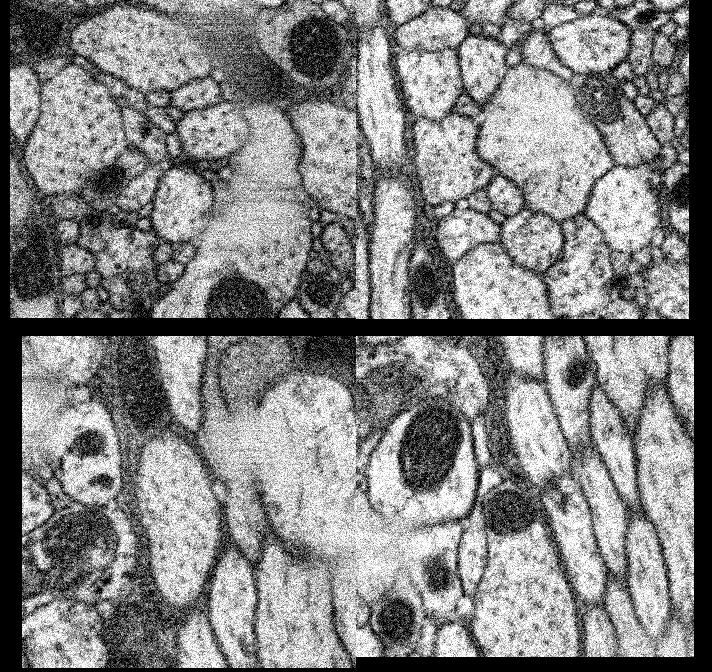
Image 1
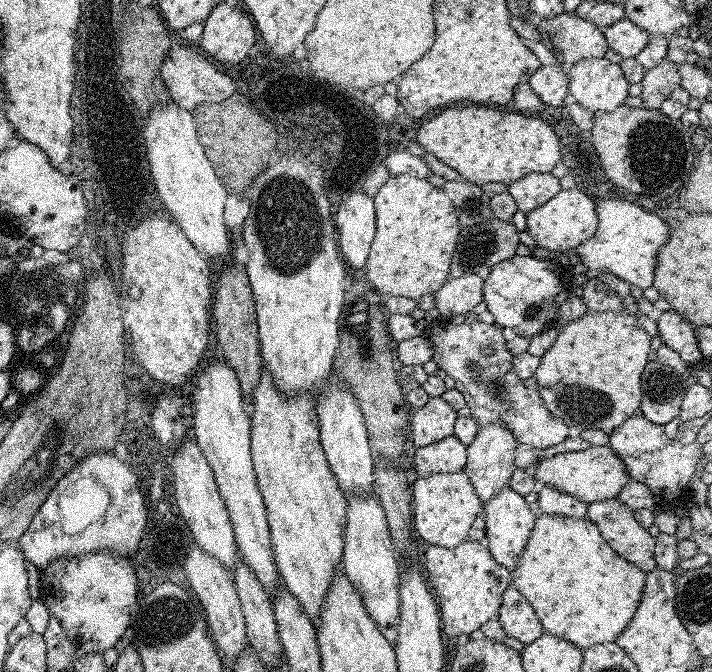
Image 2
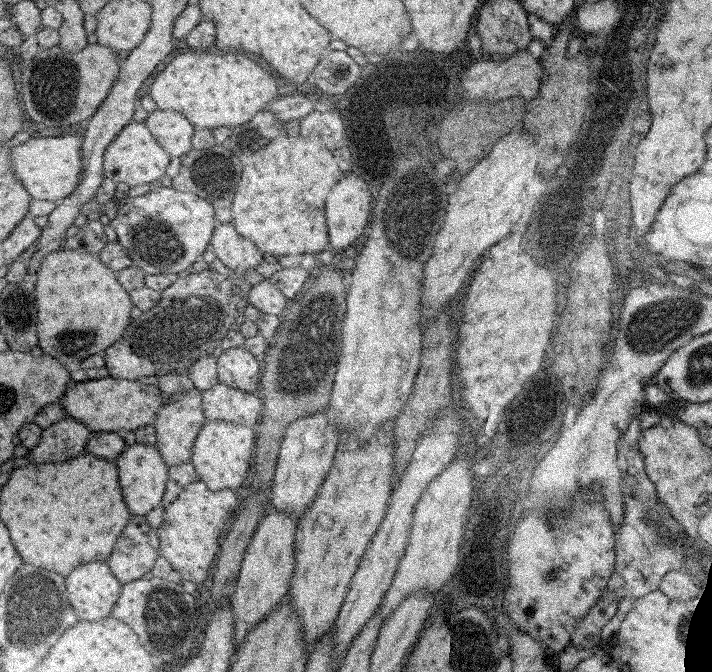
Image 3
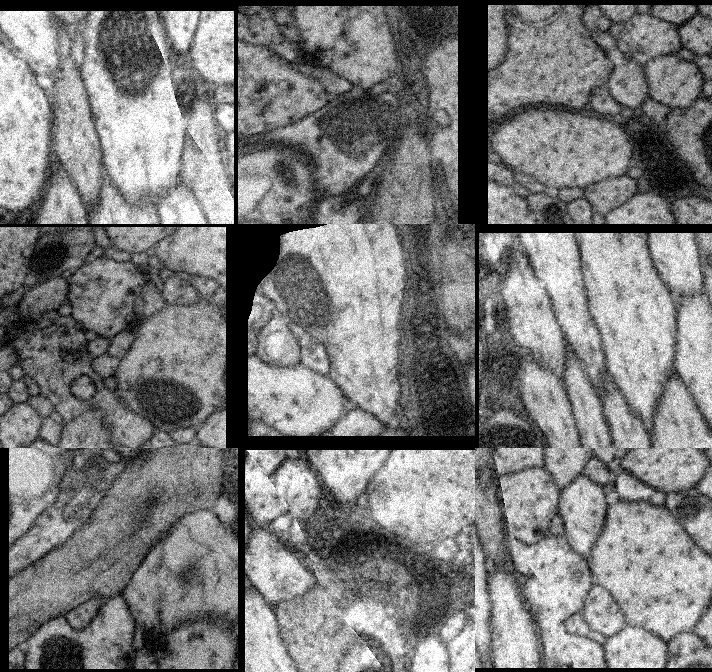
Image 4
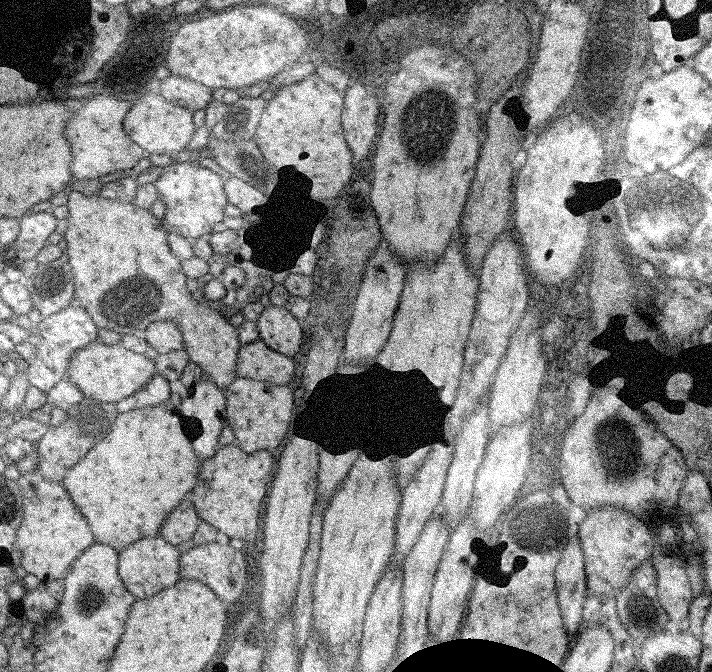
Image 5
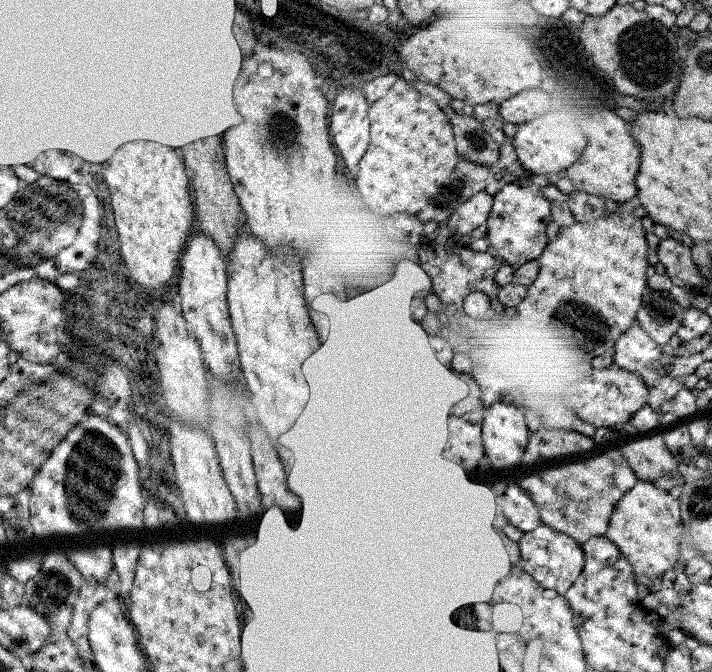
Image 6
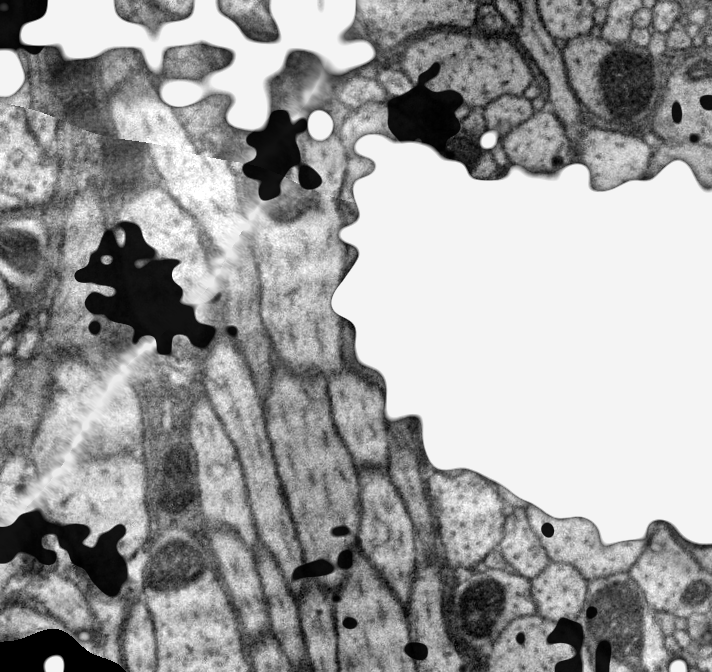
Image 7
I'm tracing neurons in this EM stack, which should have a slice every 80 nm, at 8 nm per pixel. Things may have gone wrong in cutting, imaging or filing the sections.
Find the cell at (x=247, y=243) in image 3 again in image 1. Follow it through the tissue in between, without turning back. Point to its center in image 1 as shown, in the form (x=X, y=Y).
(x=141, y=190)

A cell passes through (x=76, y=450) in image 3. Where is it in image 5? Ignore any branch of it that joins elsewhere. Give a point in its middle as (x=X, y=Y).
(x=62, y=446)

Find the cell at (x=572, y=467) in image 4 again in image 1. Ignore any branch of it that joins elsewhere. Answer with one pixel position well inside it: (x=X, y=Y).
(x=252, y=259)

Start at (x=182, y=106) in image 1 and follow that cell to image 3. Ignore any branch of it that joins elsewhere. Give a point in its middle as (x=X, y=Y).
(x=174, y=132)

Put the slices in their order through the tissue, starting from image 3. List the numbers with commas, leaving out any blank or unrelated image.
3, 7, 2, 4, 5, 6, 1

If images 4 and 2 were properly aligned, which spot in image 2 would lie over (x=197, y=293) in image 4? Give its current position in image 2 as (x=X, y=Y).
(x=614, y=295)

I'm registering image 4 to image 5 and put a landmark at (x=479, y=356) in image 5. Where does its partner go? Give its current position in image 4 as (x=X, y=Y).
(x=562, y=271)

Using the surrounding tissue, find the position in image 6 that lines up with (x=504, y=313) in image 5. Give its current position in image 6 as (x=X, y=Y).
(x=205, y=327)

